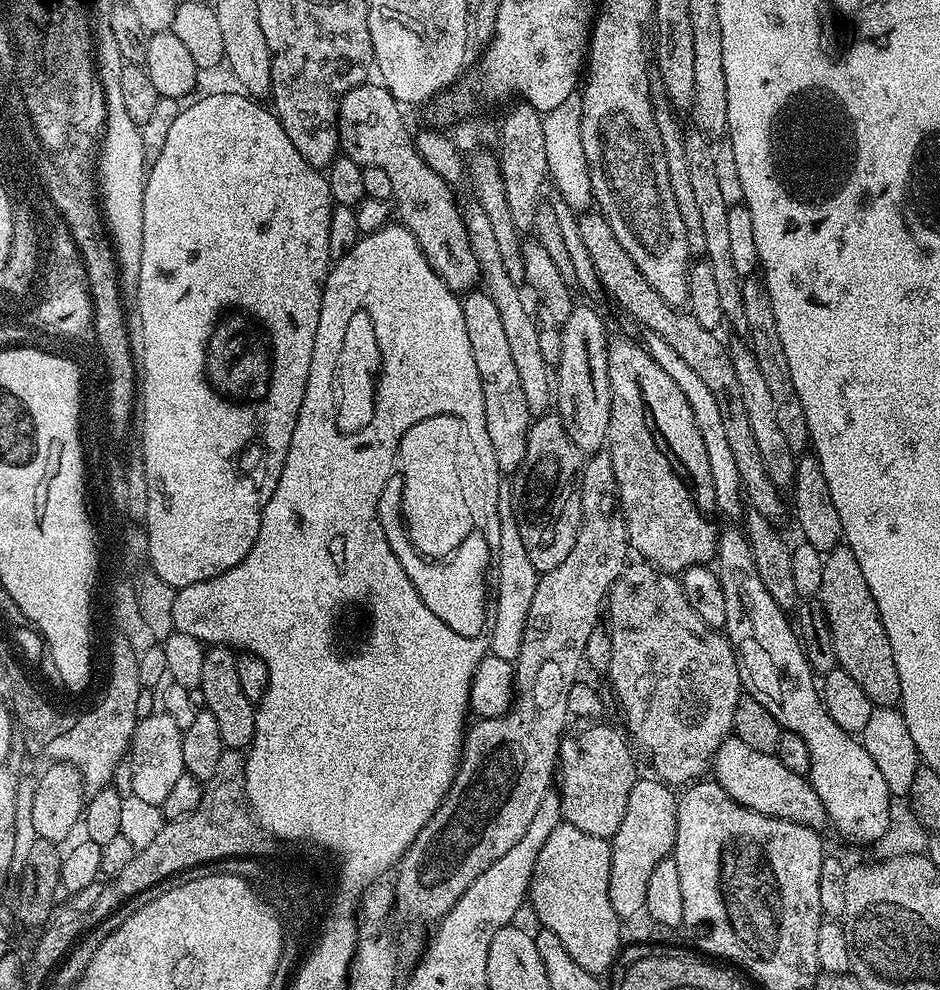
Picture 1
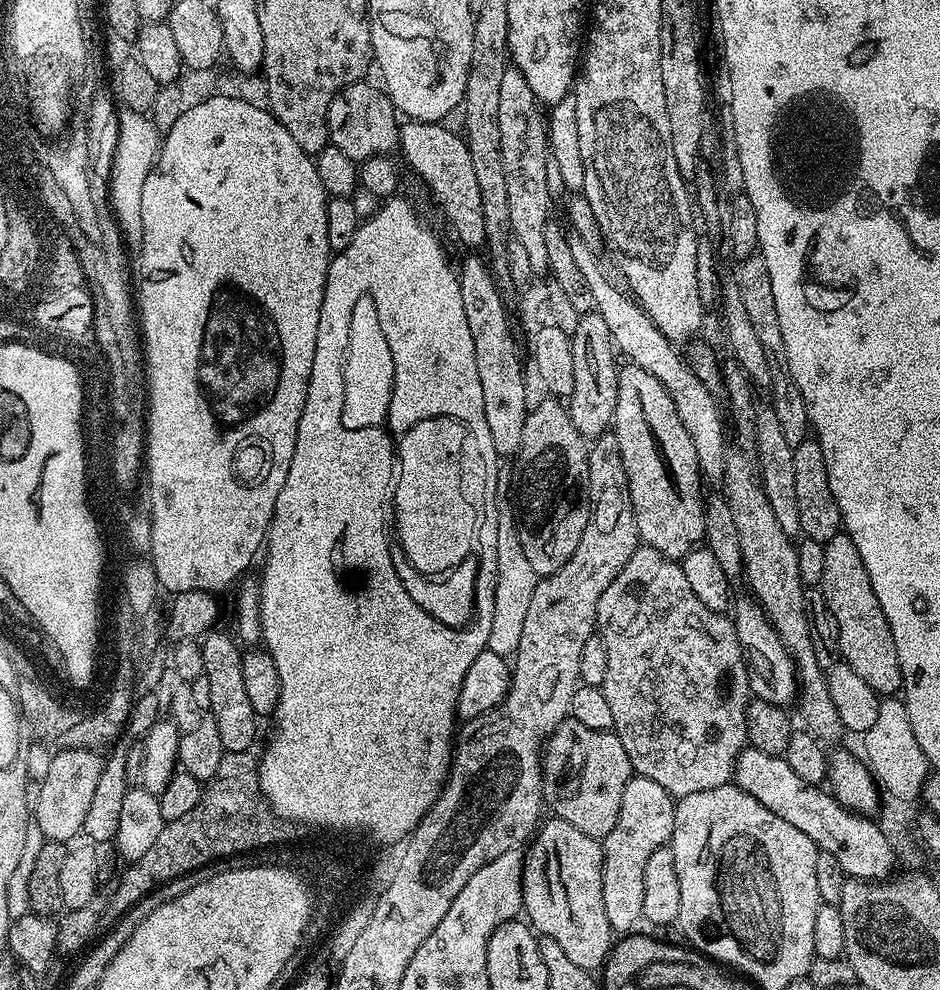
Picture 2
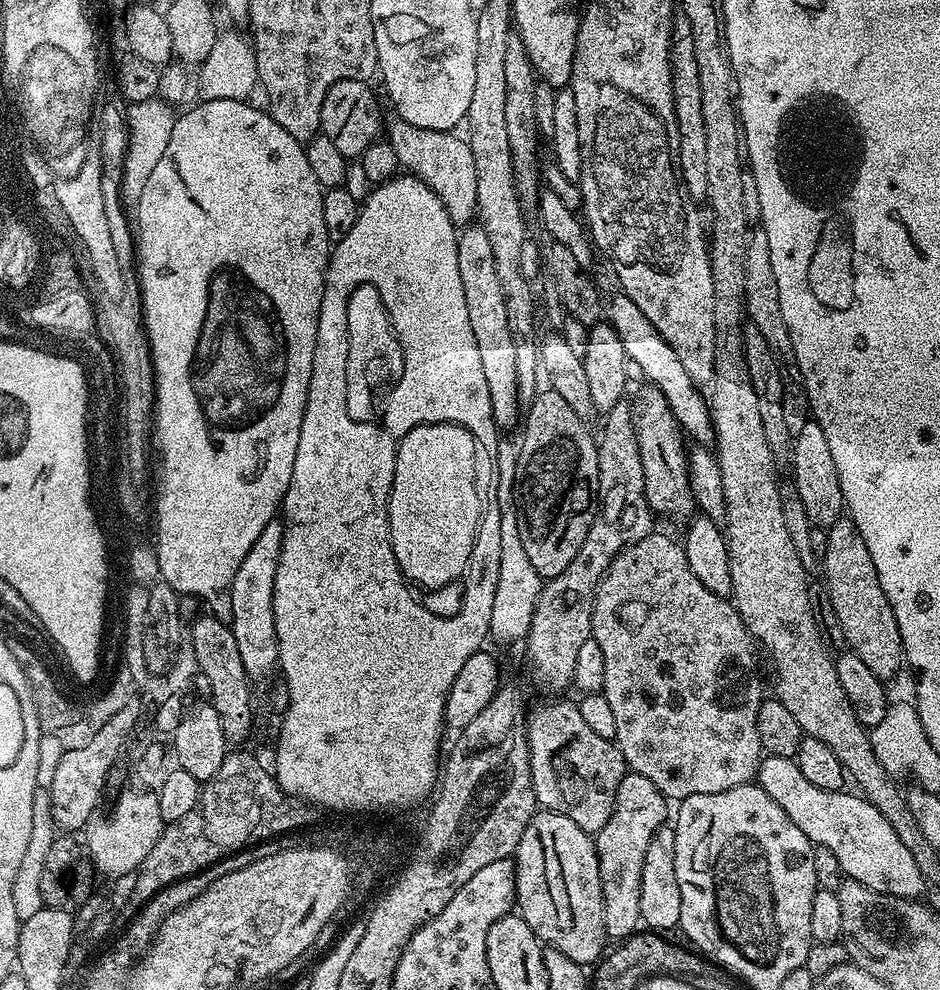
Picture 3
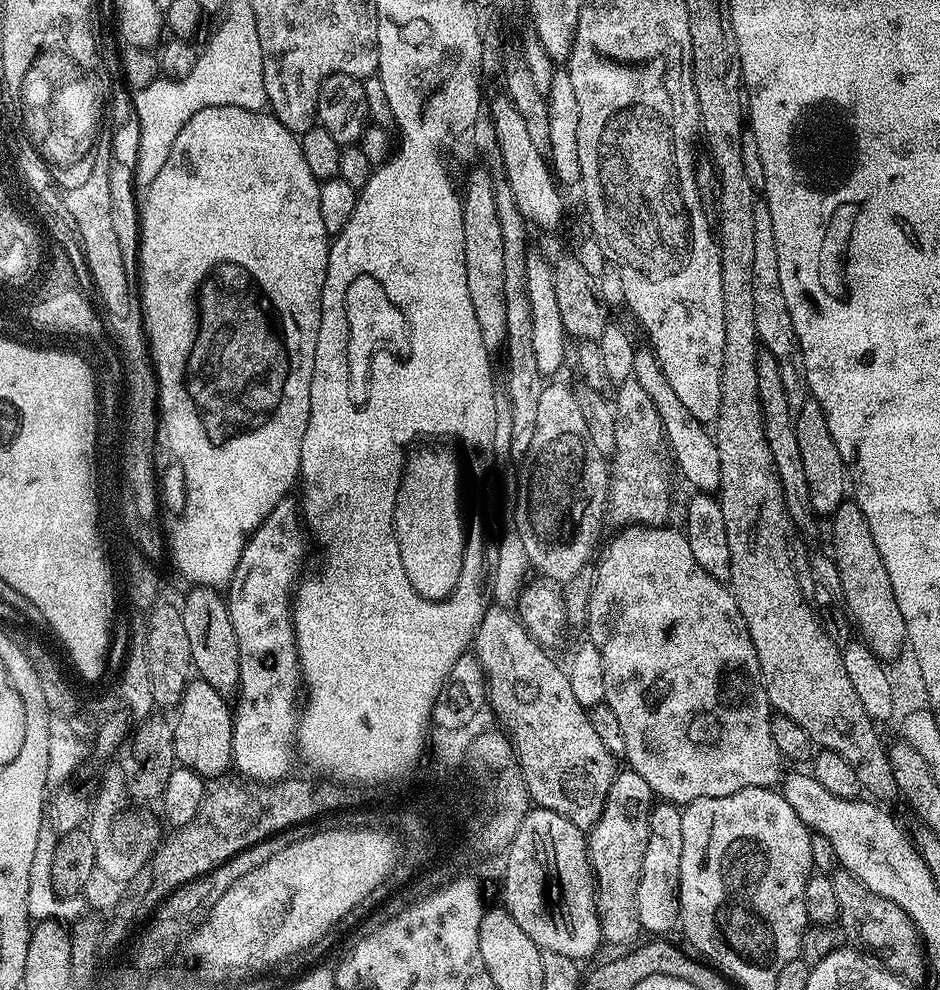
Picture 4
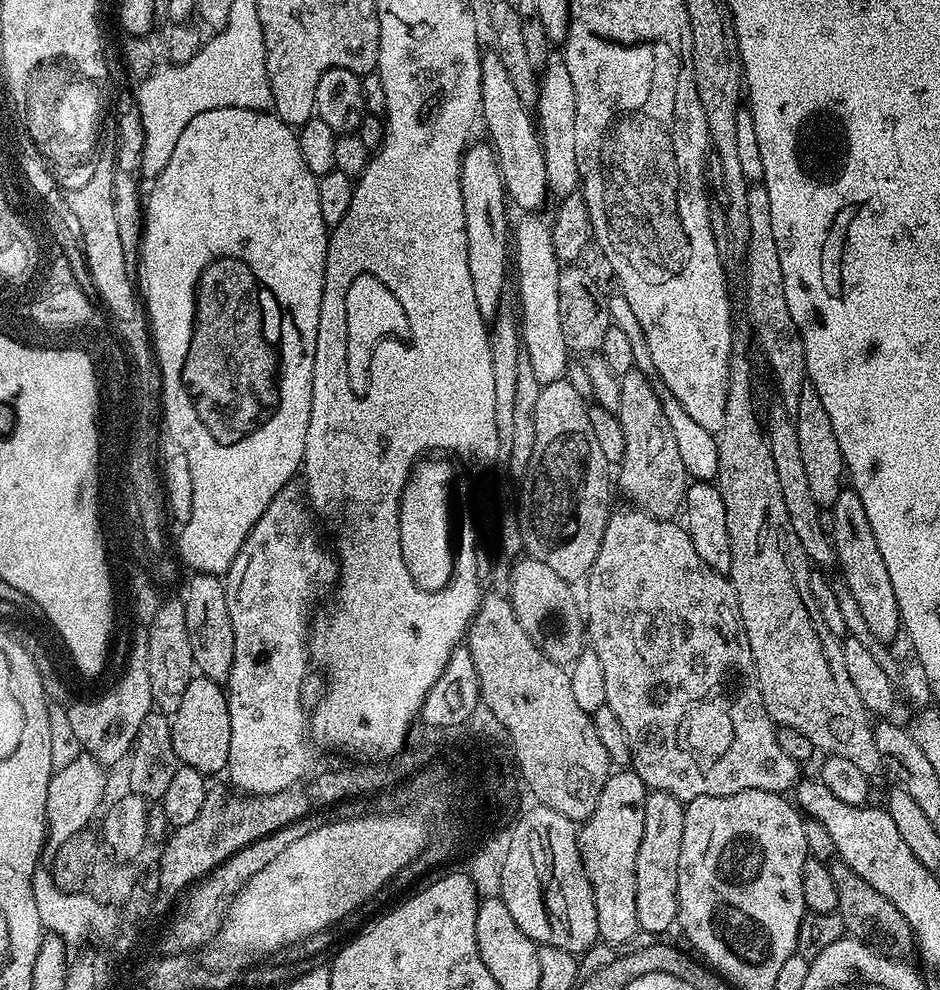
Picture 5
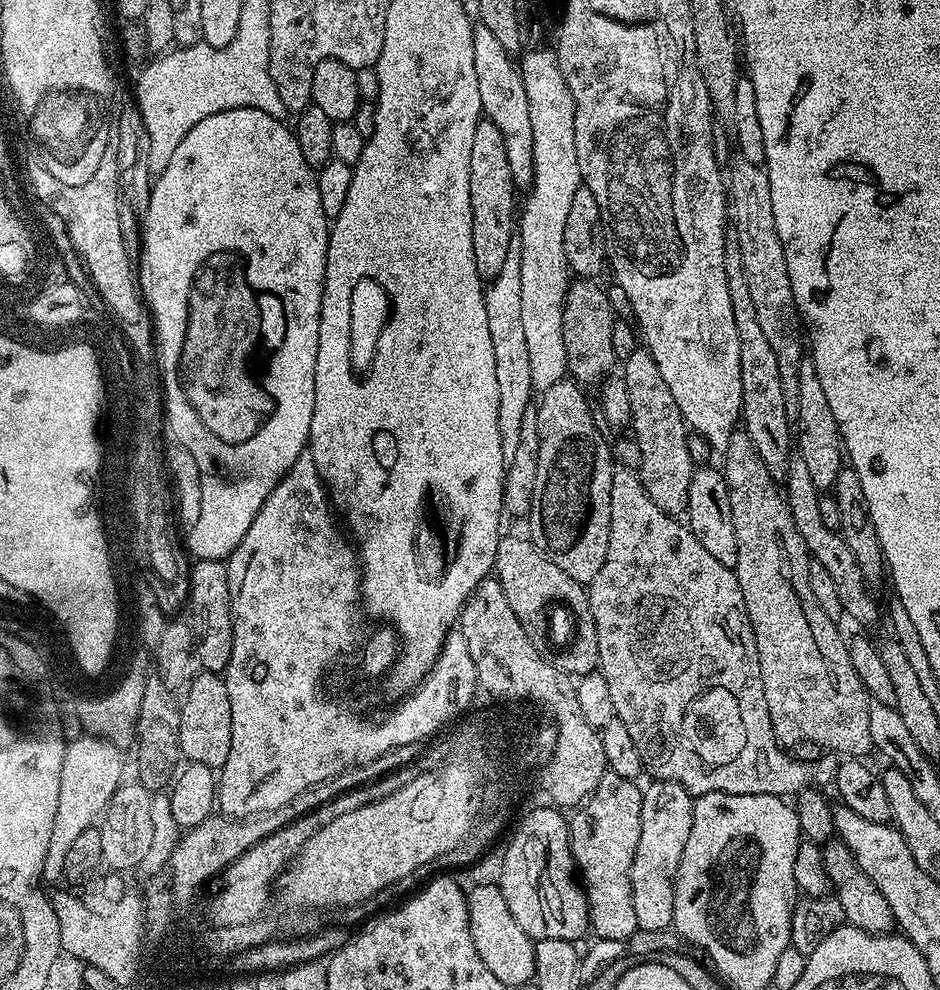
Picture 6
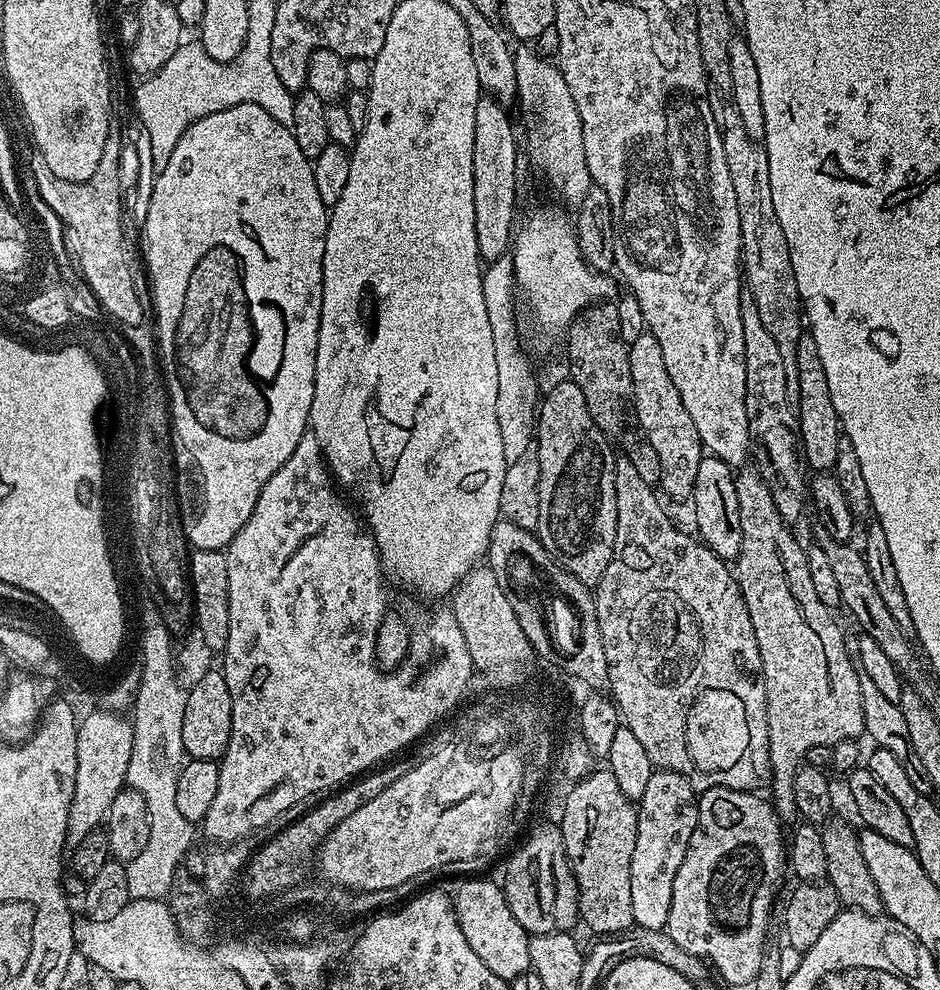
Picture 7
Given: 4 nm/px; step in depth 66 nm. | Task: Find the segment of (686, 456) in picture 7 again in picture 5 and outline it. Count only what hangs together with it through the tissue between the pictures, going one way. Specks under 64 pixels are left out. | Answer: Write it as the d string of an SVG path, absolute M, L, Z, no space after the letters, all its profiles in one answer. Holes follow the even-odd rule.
M635 370L631 372L625 372L619 377L620 389L622 390L622 402L620 403L620 410L618 417L620 419L620 428L622 436L625 438L625 457L622 458L620 464L618 465L618 471L620 471L620 488L633 500L635 507L641 512L650 514L654 518L659 520L670 520L673 519L677 514L676 511L681 511L682 505L684 503L684 497L687 493L688 486L690 483L690 477L686 470L686 466L682 464L681 455L678 454L677 443L674 440L674 433L670 430L670 423L667 422L665 411L662 408L662 402L660 401L658 388L655 383L651 384L652 381L647 375L644 375L642 372L637 372Z

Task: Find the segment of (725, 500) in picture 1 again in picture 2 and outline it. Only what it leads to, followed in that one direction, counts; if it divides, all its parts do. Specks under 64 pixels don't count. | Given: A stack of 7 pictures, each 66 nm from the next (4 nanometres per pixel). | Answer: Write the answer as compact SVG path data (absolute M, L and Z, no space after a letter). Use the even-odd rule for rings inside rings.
M574 231L568 232L568 241L574 262L578 265L578 271L581 272L582 278L586 278L586 286L590 286L590 294L594 294L595 311L599 312L600 317L606 321L617 353L625 361L642 366L642 370L654 374L658 382L666 386L666 394L674 398L674 410L678 410L678 416L686 426L686 434L690 434L694 442L701 473L709 481L710 479L716 482L723 481L728 453L726 420L725 417L724 420L720 417L720 408L716 405L717 397L710 390L706 390L702 382L698 382L698 374L694 374L681 349L673 341L668 340L666 334L662 334L662 330L658 330L658 326L646 314L646 310L641 308L619 283L612 284L611 278L604 273L604 268L600 265L598 252L590 250L590 247L586 246Z

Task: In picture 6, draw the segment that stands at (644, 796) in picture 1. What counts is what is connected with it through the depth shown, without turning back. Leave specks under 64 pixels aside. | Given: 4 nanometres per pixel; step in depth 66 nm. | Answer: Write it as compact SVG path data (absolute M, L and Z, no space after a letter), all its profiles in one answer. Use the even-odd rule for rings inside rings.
M605 772L602 782L579 808L571 813L568 833L576 871L588 896L588 923L597 940L628 940L638 929L634 915L634 894L630 868L642 834L641 785L613 772Z

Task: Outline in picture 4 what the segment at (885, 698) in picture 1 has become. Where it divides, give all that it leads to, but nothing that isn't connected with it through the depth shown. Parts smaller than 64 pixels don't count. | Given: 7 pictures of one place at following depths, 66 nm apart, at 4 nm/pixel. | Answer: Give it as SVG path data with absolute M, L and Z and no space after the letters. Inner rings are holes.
M852 498L845 499L838 506L838 510L830 518L830 524L830 556L835 560L841 576L840 596L843 607L864 645L879 660L891 662L900 651L905 651L908 631L902 618L902 610L898 610L898 598L894 598L894 590L890 586L890 574L886 574L886 566L882 562L882 554L878 554L878 546L874 546L874 534L870 534L870 526Z

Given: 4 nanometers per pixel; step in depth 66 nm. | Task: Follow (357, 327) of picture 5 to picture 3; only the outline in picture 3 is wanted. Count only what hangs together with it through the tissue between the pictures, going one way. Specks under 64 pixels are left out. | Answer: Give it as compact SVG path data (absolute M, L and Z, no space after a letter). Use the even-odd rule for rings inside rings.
M363 284L352 291L347 306L342 310L342 320L346 325L346 336L348 332L342 404L351 420L359 420L362 416L360 411L370 407L376 396L376 367L387 358L388 347L396 344L396 333L392 330L382 294L378 294L373 284Z

